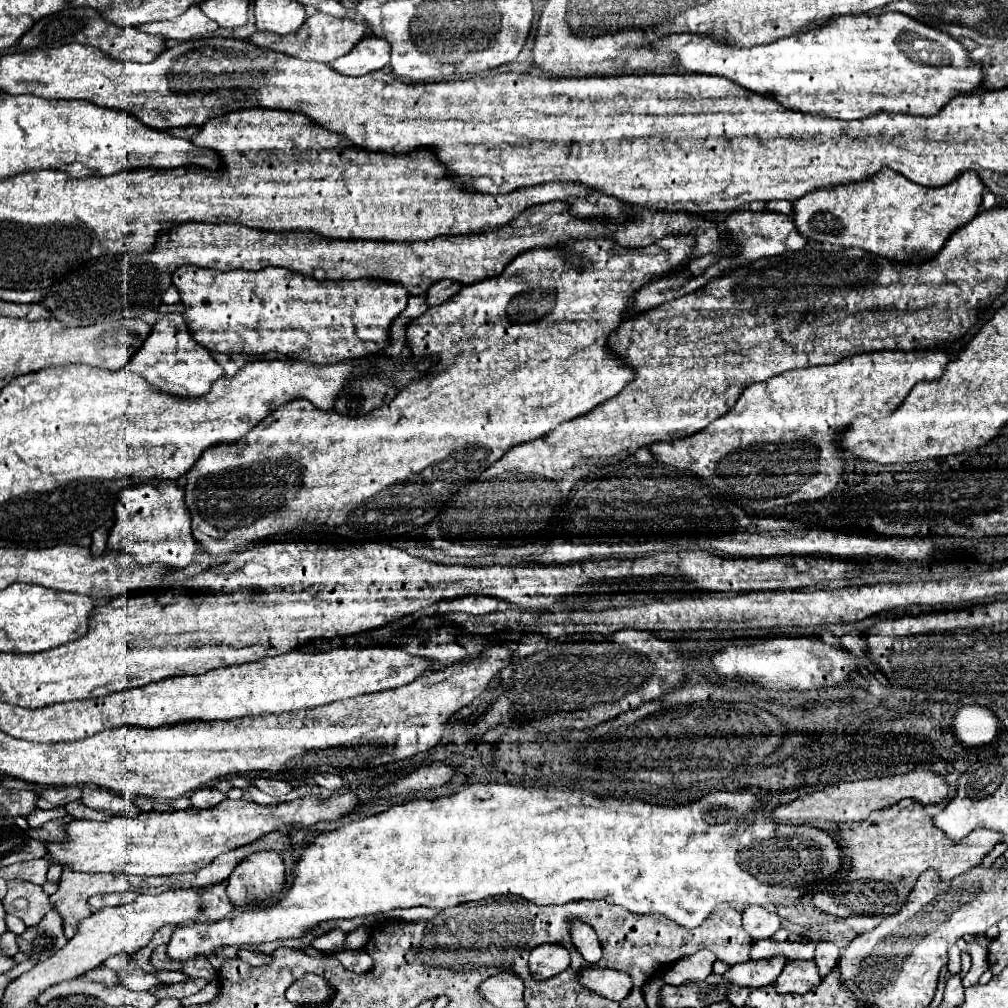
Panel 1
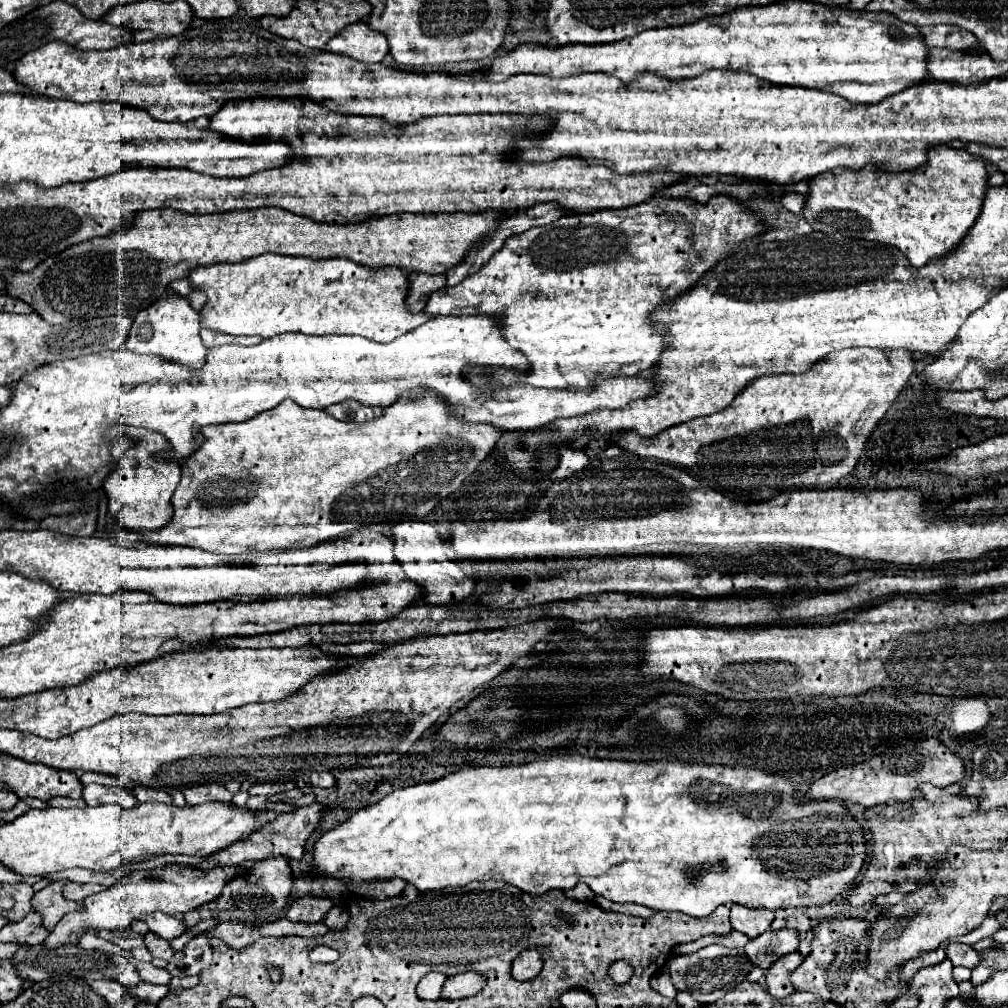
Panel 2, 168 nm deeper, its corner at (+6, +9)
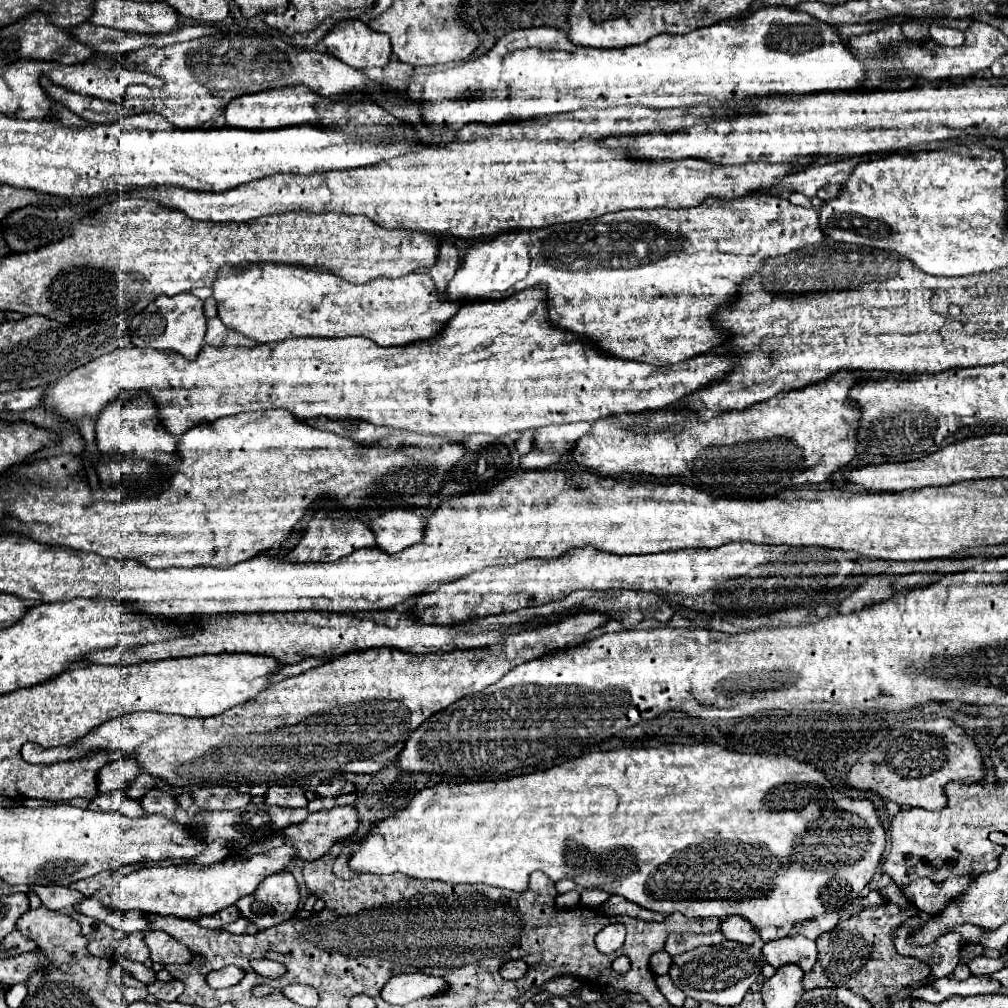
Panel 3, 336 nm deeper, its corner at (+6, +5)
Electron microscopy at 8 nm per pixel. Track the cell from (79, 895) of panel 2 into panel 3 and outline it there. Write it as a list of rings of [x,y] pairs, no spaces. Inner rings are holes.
[[[35,885],[31,889],[31,893],[35,893],[43,907],[51,909],[51,911],[65,911],[65,909],[73,909],[79,901],[85,899],[85,895],[81,895],[79,891],[73,891],[69,887],[61,887],[61,885],[53,885],[53,887],[41,887]]]

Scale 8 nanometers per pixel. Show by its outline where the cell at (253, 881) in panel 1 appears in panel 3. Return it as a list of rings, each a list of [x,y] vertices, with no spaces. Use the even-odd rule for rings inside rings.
[[[285,871],[261,881],[253,893],[253,903],[235,903],[243,917],[255,923],[259,929],[267,929],[291,919],[299,905],[299,889],[295,877]]]

